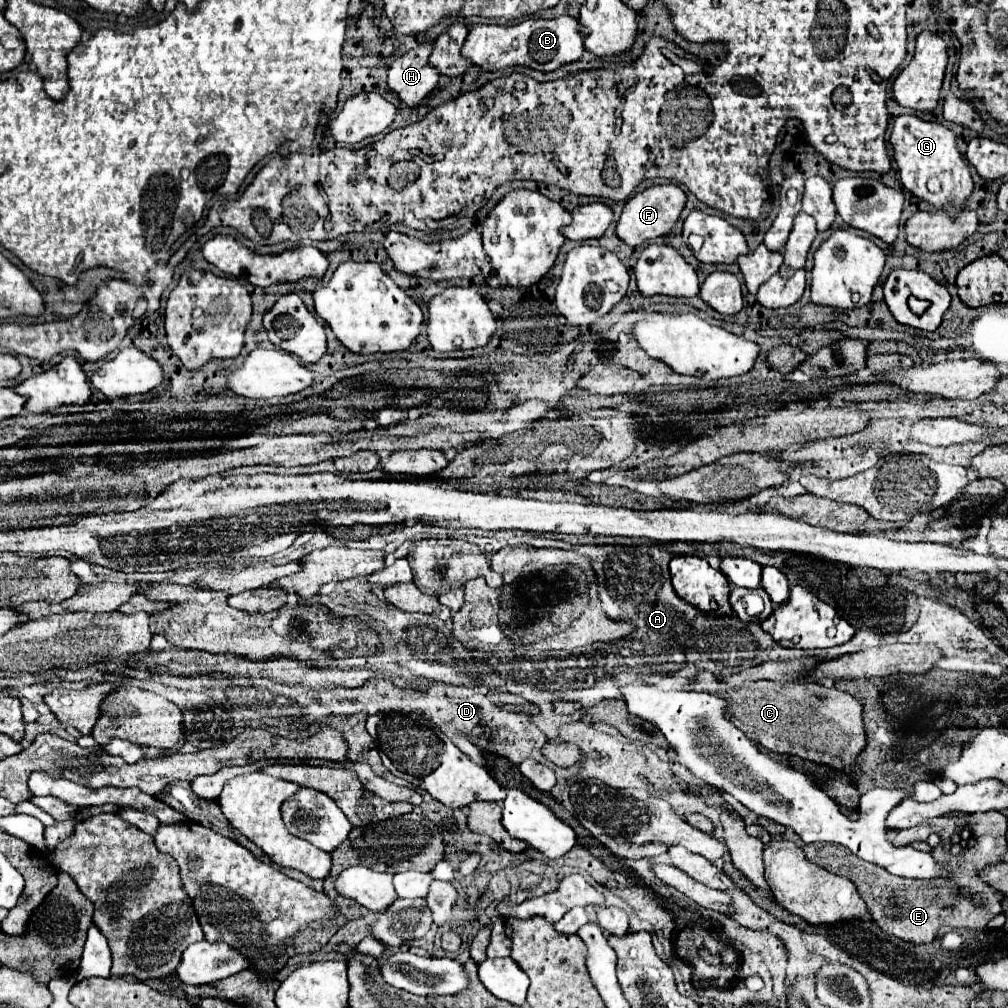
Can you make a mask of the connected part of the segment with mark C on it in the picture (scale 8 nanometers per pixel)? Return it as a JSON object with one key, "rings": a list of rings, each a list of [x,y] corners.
{"rings":[[[701,672],[685,690],[709,692],[729,702],[727,718],[743,730],[753,742],[769,748],[781,756],[799,756],[831,768],[849,768],[865,748],[865,728],[861,722],[861,704],[847,692],[837,688],[823,688],[811,680],[777,682],[755,680],[731,686],[717,680],[711,672]]]}

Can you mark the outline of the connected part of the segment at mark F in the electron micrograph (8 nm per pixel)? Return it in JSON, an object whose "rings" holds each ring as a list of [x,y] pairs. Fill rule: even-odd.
{"rings":[[[661,184],[661,186],[651,186],[639,194],[635,194],[633,198],[629,198],[623,206],[621,218],[617,222],[617,236],[627,242],[629,246],[639,246],[645,240],[657,238],[667,234],[675,222],[679,220],[679,214],[685,206],[685,192],[677,186],[677,184]]]}

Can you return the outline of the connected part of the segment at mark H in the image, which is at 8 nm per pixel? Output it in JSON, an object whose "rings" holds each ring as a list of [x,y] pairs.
{"rings":[[[431,42],[395,56],[387,70],[389,90],[395,92],[405,104],[417,106],[439,82],[439,70],[429,64]]]}

